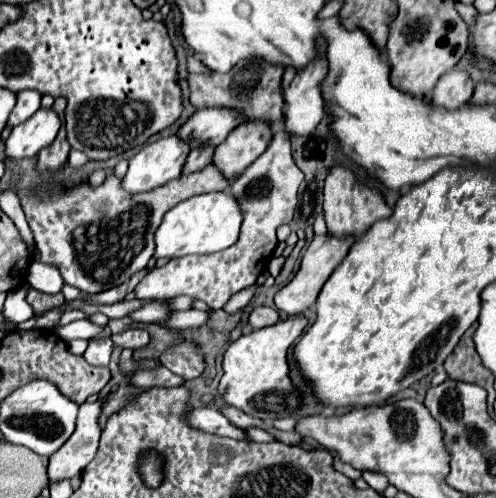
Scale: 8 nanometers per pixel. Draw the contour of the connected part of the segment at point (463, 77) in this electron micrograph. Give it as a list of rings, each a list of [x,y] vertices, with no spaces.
[[[452,70],[444,74],[436,88],[432,90],[432,100],[444,108],[458,108],[470,100],[474,94],[474,80],[470,80],[468,72]]]

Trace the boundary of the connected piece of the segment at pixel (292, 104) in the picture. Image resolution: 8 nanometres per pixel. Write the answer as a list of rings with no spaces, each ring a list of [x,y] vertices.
[[[314,60],[298,76],[294,76],[290,88],[284,92],[286,122],[284,130],[296,136],[308,136],[324,116],[324,100],[320,94],[320,82],[326,76],[326,62]]]

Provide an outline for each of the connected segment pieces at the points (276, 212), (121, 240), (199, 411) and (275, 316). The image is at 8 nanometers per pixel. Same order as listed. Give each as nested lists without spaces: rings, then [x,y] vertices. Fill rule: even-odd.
[[[284,130],[274,132],[272,142],[252,162],[244,174],[230,184],[232,196],[238,200],[238,206],[242,208],[242,230],[236,244],[232,244],[226,250],[220,250],[216,254],[204,254],[204,256],[182,256],[170,260],[162,268],[152,268],[136,286],[134,292],[136,298],[156,298],[166,300],[180,294],[186,294],[190,298],[204,300],[210,310],[220,310],[232,294],[238,290],[250,286],[256,282],[256,278],[266,270],[268,260],[278,244],[276,228],[280,224],[292,222],[294,210],[298,204],[298,188],[304,180],[304,174],[294,164],[290,154],[290,136]]]
[[[206,166],[190,176],[180,176],[164,184],[162,188],[128,194],[120,188],[120,178],[108,174],[104,184],[90,188],[80,184],[68,192],[48,194],[38,198],[32,192],[22,194],[22,208],[26,220],[34,232],[38,260],[54,264],[64,282],[80,288],[82,292],[102,292],[128,282],[130,276],[146,268],[154,254],[154,232],[162,222],[162,216],[178,202],[212,190],[226,190],[230,182],[214,166]]]
[[[210,406],[188,410],[186,412],[186,422],[192,428],[198,428],[202,432],[210,432],[210,434],[218,434],[218,436],[228,436],[228,438],[236,438],[236,440],[246,440],[244,430],[236,428],[234,424],[230,424],[216,408],[210,408]]]
[[[258,306],[250,312],[248,316],[248,324],[252,328],[266,328],[266,326],[272,326],[280,320],[280,314],[276,308],[264,308],[264,306]]]

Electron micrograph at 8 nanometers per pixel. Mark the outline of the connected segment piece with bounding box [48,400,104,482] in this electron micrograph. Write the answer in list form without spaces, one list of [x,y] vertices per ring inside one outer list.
[[[96,400],[94,404],[82,404],[74,434],[56,454],[50,456],[48,476],[52,482],[80,474],[94,460],[102,434],[102,426],[98,422],[102,406],[104,400]]]

